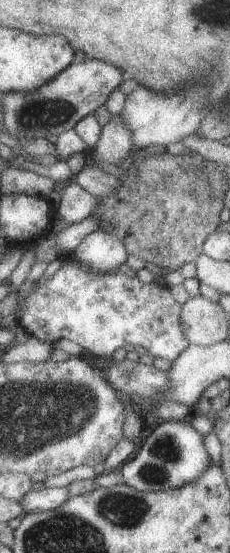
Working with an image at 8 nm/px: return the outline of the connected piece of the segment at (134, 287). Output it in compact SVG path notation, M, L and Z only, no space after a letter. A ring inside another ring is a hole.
M74 259L67 262L51 278L45 278L37 290L21 302L21 306L23 309L19 310L18 318L21 326L31 336L39 337L48 343L67 338L84 349L89 349L95 356L105 356L109 360L113 352L127 344L133 344L146 348L154 357L167 358L169 362L173 362L191 344L183 328L183 306L173 298L169 286L145 283L137 276L128 276L119 270L97 272Z

